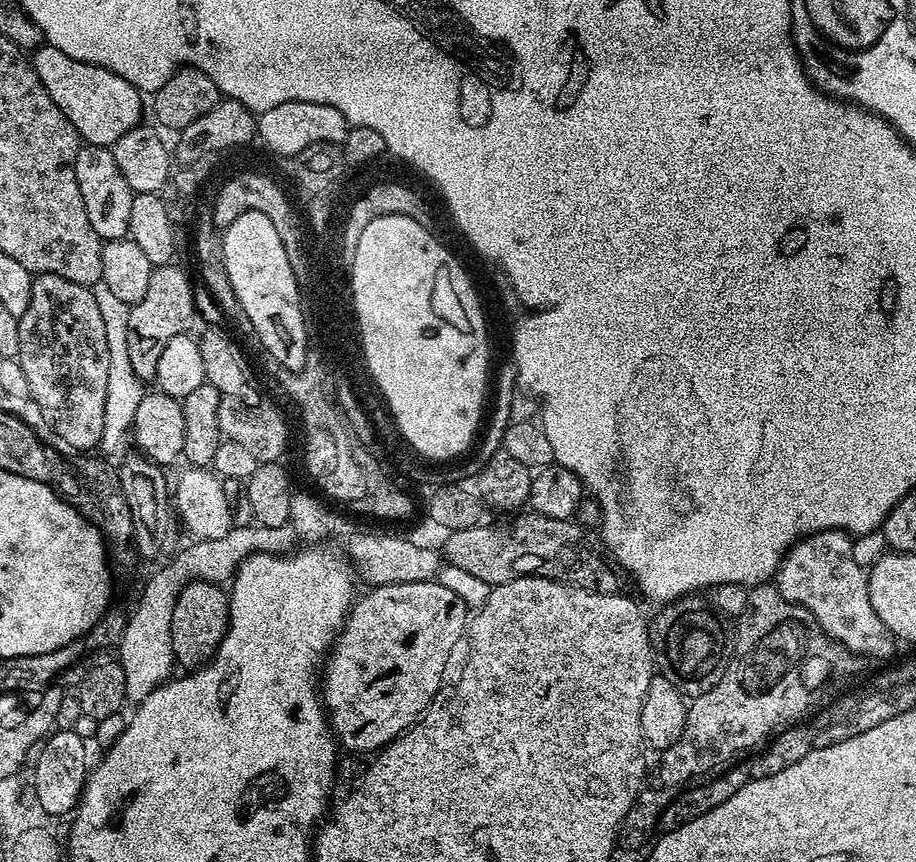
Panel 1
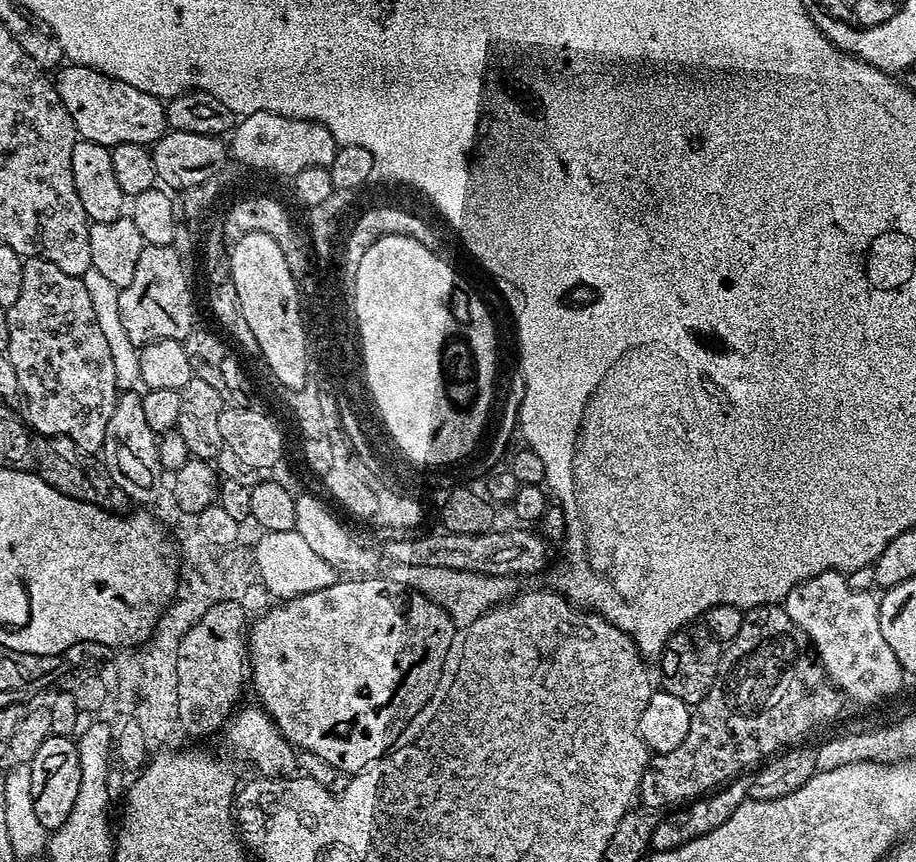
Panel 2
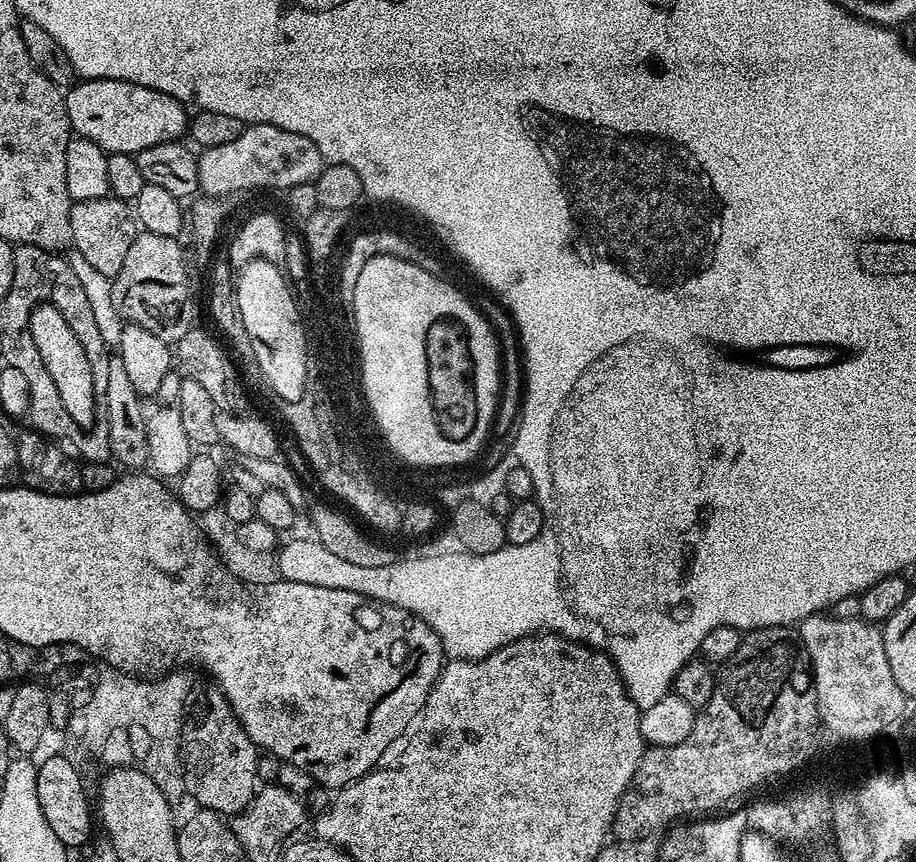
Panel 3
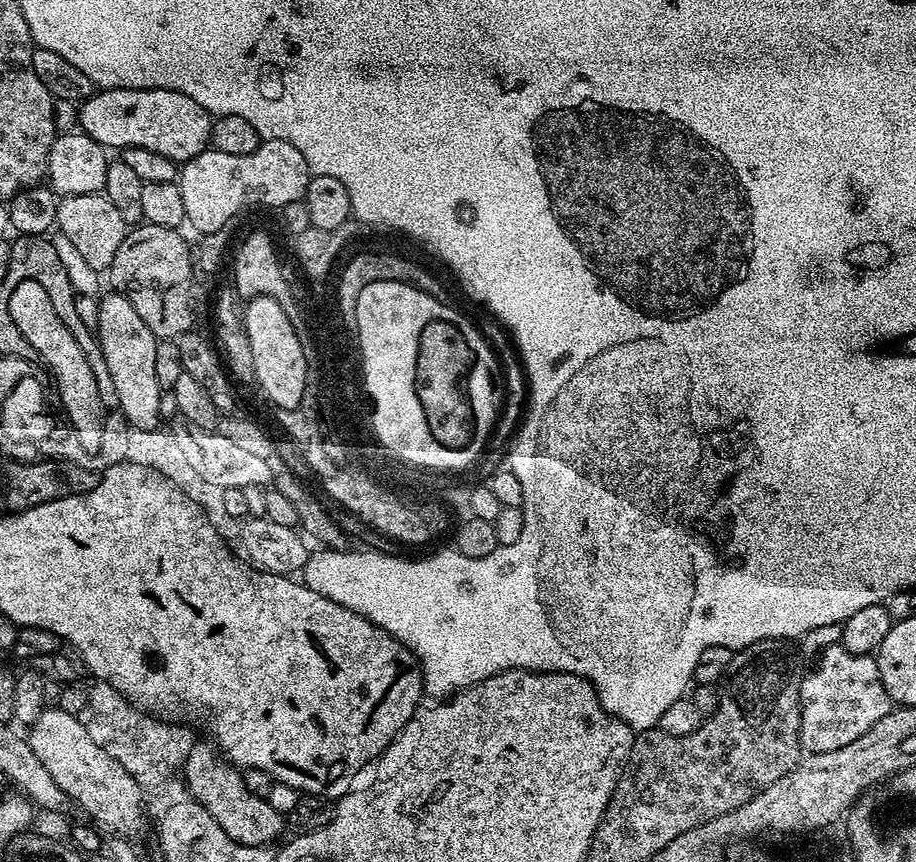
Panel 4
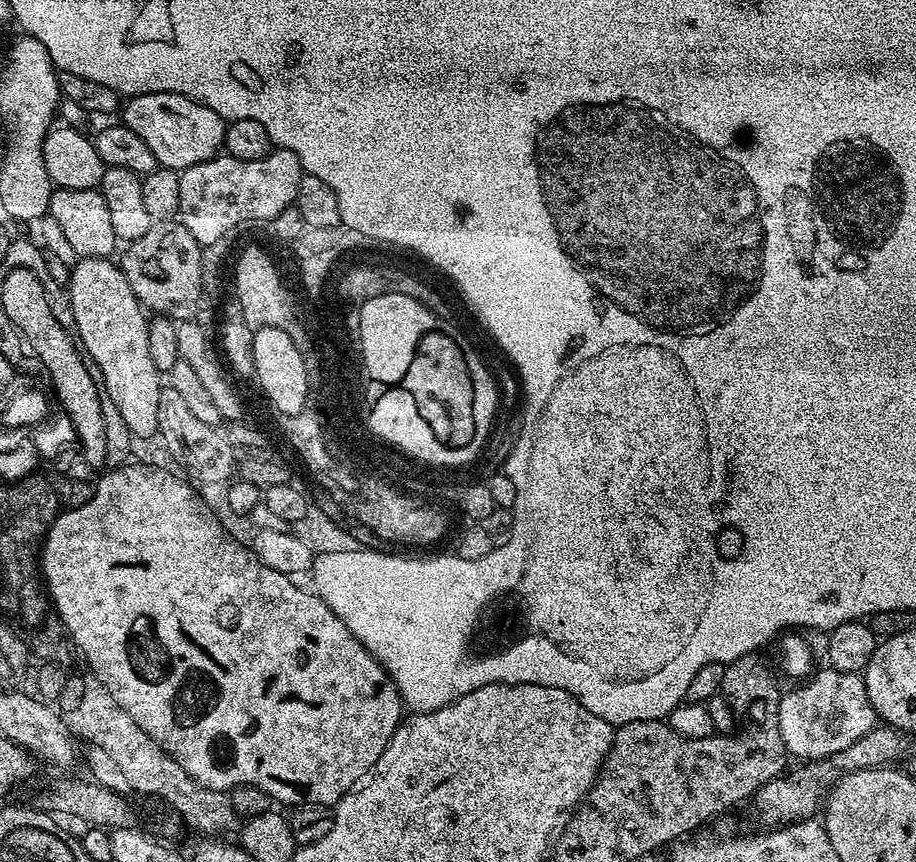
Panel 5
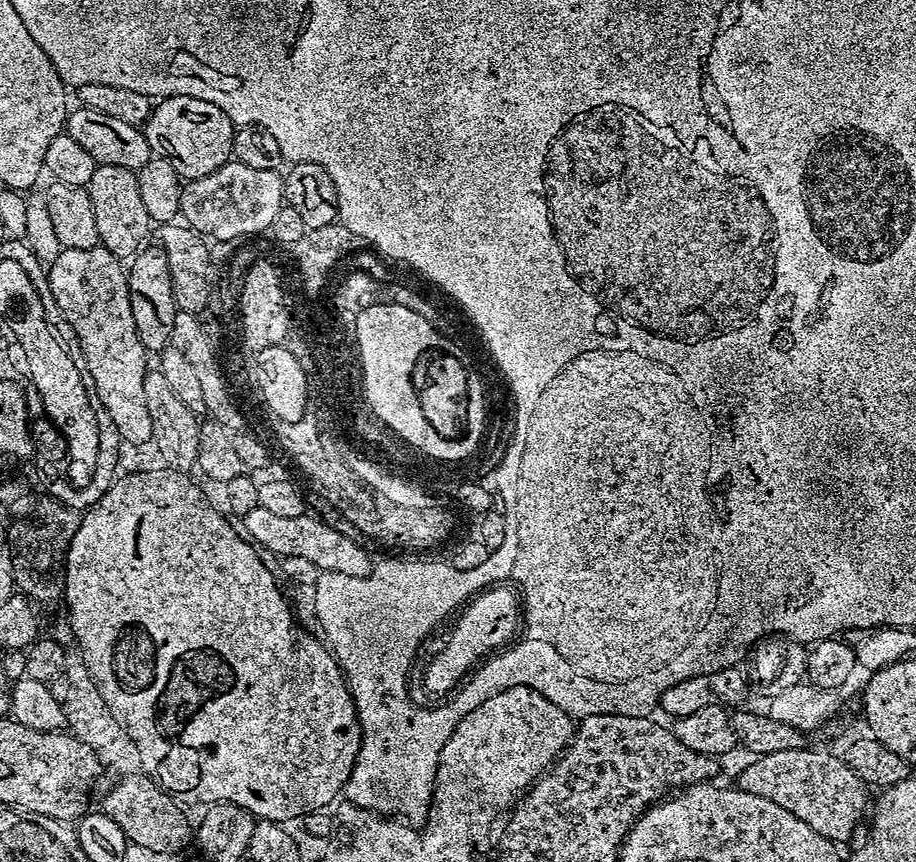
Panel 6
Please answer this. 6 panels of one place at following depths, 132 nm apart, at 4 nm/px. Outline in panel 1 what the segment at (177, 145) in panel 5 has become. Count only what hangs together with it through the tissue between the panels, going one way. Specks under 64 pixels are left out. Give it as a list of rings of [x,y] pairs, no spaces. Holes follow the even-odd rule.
[[[41,46],[35,49],[31,53],[30,63],[32,69],[38,74],[42,86],[46,86],[50,98],[54,98],[54,106],[58,106],[58,110],[62,110],[62,114],[66,114],[66,118],[70,118],[74,130],[80,135],[80,139],[85,145],[114,145],[118,142],[118,138],[122,138],[122,134],[126,134],[141,123],[140,115],[146,112],[146,104],[145,101],[144,104],[140,101],[143,100],[142,93],[130,82],[126,82],[126,78],[97,64],[87,64],[70,58],[66,54],[62,54],[62,50],[51,46]]]

